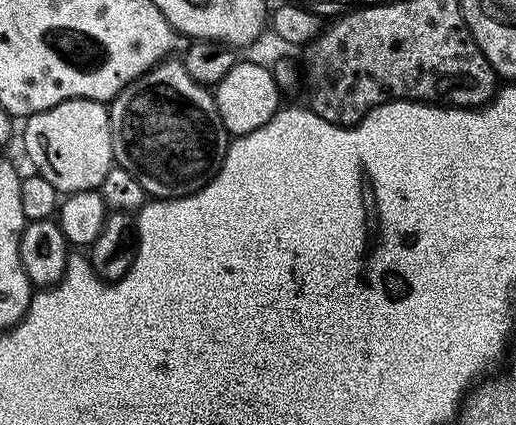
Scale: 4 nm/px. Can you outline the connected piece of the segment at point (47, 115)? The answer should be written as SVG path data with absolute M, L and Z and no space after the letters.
M65 99L52 109L44 109L29 116L25 123L26 128L22 131L22 147L26 150L31 165L34 166L31 168L42 175L44 181L49 181L63 196L99 190L104 177L108 177L108 169L116 166L110 132L110 112L105 102L97 99Z

